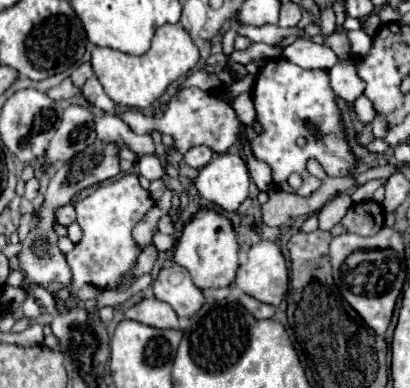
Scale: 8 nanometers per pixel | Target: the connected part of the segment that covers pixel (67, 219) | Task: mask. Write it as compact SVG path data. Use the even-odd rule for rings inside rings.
M64 205L64 207L58 207L56 211L54 211L54 215L56 215L56 221L60 223L60 225L70 225L74 219L76 219L76 213L74 213L74 207L72 205Z

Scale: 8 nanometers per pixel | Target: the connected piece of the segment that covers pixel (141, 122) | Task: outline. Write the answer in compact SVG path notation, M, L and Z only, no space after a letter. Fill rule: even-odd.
M128 109L128 111L122 111L120 117L134 133L152 133L154 131L154 119L146 117L142 111Z

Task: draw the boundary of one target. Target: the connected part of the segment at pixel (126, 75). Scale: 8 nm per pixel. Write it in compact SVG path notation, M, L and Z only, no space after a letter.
M164 25L158 27L152 37L152 47L140 55L130 57L126 53L96 47L92 51L92 69L104 87L106 95L120 107L148 109L154 101L162 97L170 83L186 75L198 63L198 47L192 43L188 31L182 25Z

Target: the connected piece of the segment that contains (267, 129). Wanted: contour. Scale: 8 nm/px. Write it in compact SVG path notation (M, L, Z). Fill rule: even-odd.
M268 59L256 75L252 101L262 133L250 141L250 149L258 161L264 161L270 167L272 183L278 189L300 197L312 195L322 181L308 173L308 159L316 159L328 177L350 175L350 169L356 165L356 155L346 139L342 113L336 105L336 93L330 87L326 71L302 69L288 59ZM294 171L302 177L298 189L288 185L288 175Z

